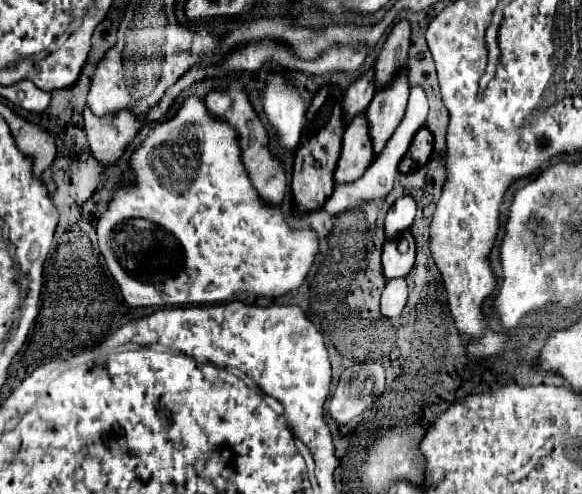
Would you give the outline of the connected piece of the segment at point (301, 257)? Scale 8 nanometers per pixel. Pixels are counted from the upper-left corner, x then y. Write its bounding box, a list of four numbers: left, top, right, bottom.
[98,97,318,307]

